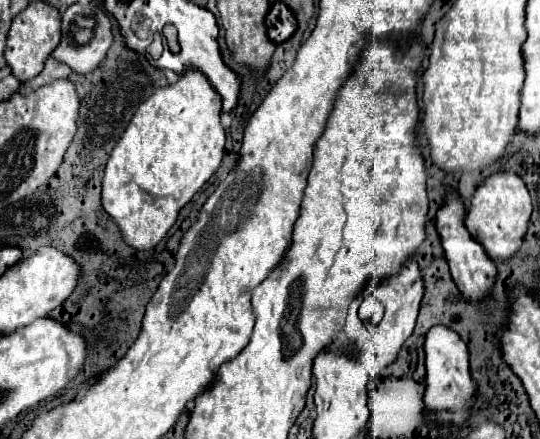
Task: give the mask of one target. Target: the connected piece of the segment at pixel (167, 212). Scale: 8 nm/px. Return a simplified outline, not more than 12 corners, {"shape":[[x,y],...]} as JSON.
{"shape":[[194,67],[136,109],[102,207],[152,249],[220,167],[220,93]]}

